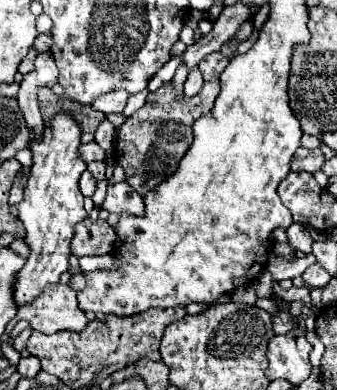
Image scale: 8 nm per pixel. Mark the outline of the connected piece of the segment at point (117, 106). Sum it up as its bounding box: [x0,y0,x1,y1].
[93,90,129,116]

